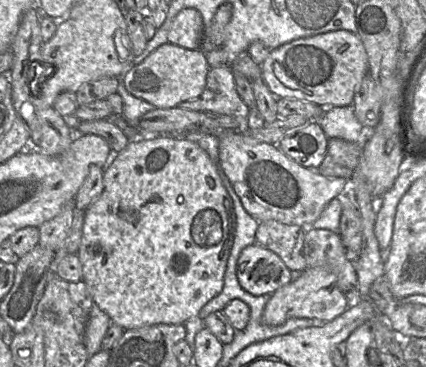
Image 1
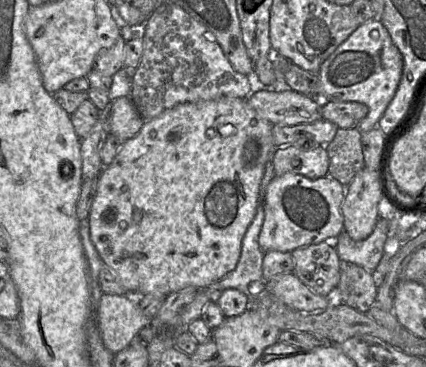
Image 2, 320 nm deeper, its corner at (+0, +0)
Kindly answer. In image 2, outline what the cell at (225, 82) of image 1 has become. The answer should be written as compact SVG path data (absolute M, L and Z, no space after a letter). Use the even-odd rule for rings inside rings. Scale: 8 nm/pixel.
M165 1L155 9L143 27L138 29L138 34L143 36L143 53L131 78L130 98L144 120L155 118L183 103L211 101L222 97L246 99L254 89L252 75L243 75L233 68L212 32L173 3Z

